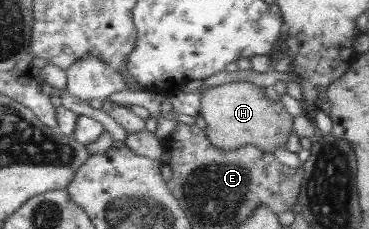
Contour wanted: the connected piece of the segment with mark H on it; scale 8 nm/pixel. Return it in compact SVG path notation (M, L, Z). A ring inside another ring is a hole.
M247 81L222 83L205 89L199 99L198 114L206 124L203 132L206 140L220 150L250 145L272 154L276 148L284 147L292 131L293 117L279 100L266 100L264 87Z

